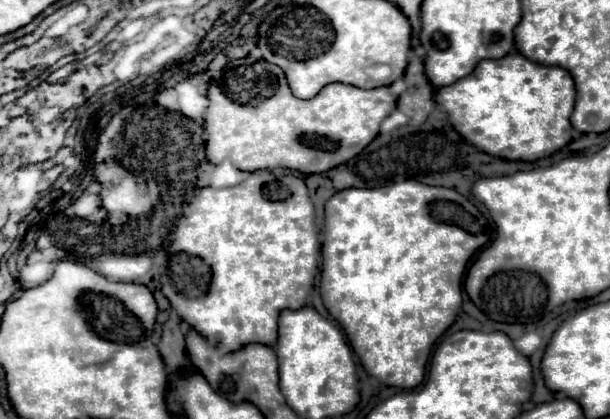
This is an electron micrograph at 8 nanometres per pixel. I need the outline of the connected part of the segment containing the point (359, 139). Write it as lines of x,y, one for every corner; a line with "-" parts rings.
264,59
228,69
220,79
210,81
208,101
204,131
208,133
206,157
210,163
222,163
228,159
240,171
284,167
300,173
324,173
358,155
378,135
380,123
396,107
396,97
388,87
360,89
344,83
330,83
316,97
306,101
298,99
292,95
282,69

